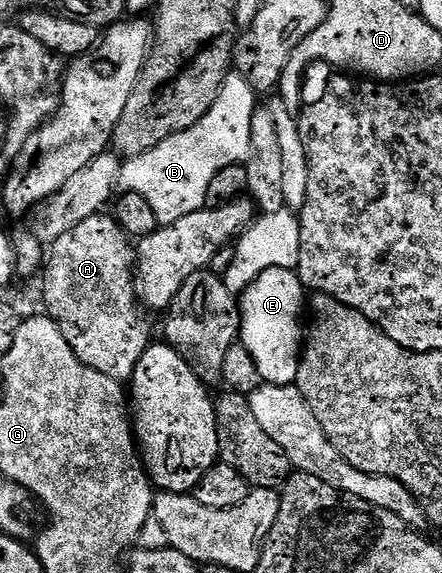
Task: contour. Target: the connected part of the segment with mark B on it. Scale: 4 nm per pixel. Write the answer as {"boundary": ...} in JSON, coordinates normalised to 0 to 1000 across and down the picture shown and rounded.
{"boundary":[[[516,127],[495,154],[482,188],[473,188],[468,201],[446,216],[437,216],[437,223],[382,237],[382,244],[355,251],[355,258],[308,276],[290,276],[271,288],[267,330],[278,335],[299,332],[328,342],[362,393],[396,389],[410,384],[410,377],[462,365],[473,319],[491,307],[491,300],[500,300],[502,293],[548,288],[557,281],[559,255],[527,253],[534,251],[538,237],[541,243],[545,237],[552,250],[566,243],[568,204],[581,190],[577,171],[581,161],[545,131]]]}

